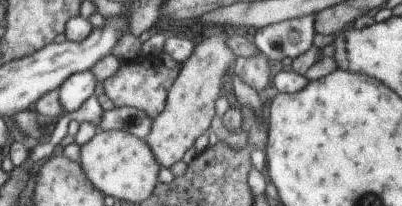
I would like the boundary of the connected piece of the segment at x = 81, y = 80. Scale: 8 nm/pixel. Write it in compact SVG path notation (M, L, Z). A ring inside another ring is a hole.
M90 70L72 74L67 81L63 82L58 93L59 102L65 113L79 110L79 107L93 95L97 82Z

